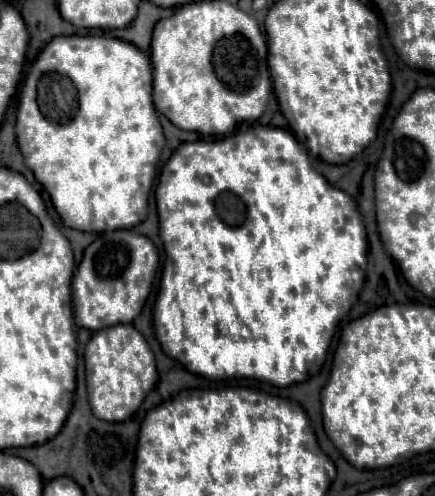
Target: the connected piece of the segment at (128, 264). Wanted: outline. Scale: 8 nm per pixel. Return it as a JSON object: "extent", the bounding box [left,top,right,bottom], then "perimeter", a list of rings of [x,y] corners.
{"extent":[73,229,159,332],"perimeter":[[[126,229],[97,236],[97,240],[85,250],[85,256],[73,276],[75,324],[91,332],[115,324],[131,324],[139,316],[151,292],[157,268],[159,254],[147,236]]]}

